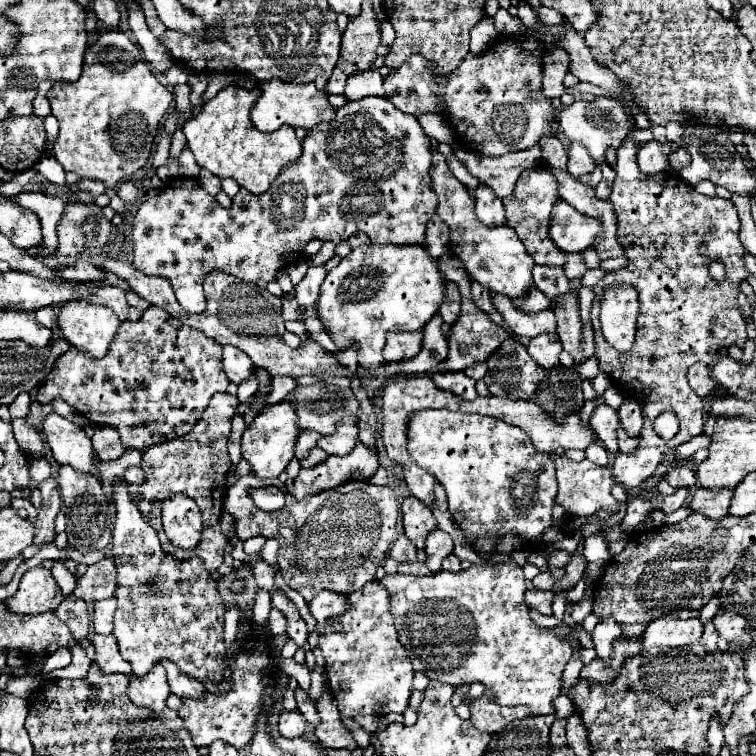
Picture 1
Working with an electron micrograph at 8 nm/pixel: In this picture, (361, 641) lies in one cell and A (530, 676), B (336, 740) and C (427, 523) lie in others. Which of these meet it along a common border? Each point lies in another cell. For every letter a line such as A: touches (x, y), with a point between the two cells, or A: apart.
A: touches (395, 626)
B: touches (335, 701)
C: apart

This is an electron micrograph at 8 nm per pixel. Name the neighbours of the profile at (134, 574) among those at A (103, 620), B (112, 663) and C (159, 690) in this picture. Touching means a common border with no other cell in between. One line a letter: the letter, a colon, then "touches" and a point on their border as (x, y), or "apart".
A: touches (113, 613)
B: touches (120, 652)
C: touches (145, 673)

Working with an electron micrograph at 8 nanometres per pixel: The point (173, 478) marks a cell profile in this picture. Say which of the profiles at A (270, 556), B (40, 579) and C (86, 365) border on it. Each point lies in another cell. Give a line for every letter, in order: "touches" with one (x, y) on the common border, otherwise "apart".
A: apart
B: apart
C: touches (193, 427)

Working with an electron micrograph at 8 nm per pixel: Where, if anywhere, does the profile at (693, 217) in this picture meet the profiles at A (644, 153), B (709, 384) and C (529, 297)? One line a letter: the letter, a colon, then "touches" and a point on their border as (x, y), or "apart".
A: touches (642, 171)
B: touches (688, 380)
C: apart

